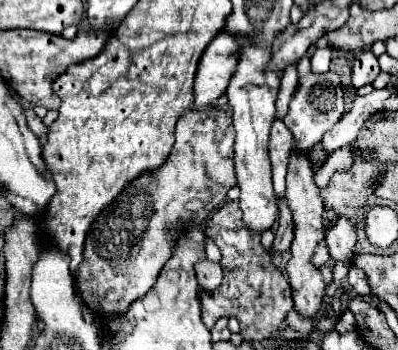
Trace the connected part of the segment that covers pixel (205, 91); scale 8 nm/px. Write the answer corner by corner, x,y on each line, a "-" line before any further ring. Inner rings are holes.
220,31
214,41
206,47
198,63
194,81
194,111
210,107
220,95
226,93
236,61
238,45
234,45
234,41
230,41
230,37

